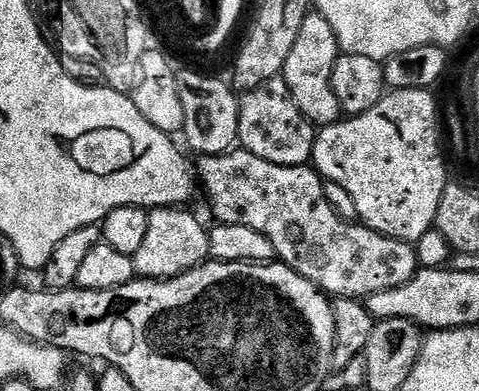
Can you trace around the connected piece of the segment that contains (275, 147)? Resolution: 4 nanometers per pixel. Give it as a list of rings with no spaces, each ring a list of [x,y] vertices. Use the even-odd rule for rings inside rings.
[[[283,77],[271,78],[259,87],[244,90],[238,95],[238,99],[238,145],[242,149],[253,152],[253,156],[261,156],[261,160],[269,160],[269,164],[278,166],[306,166],[312,161],[316,127],[304,116],[301,108],[293,104],[293,96]]]

